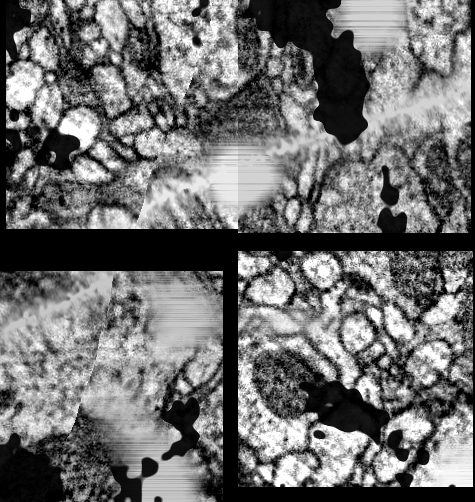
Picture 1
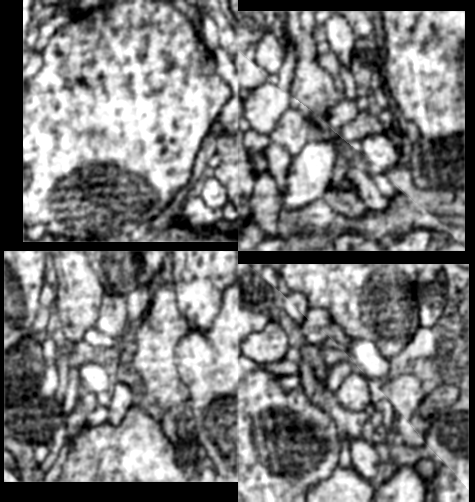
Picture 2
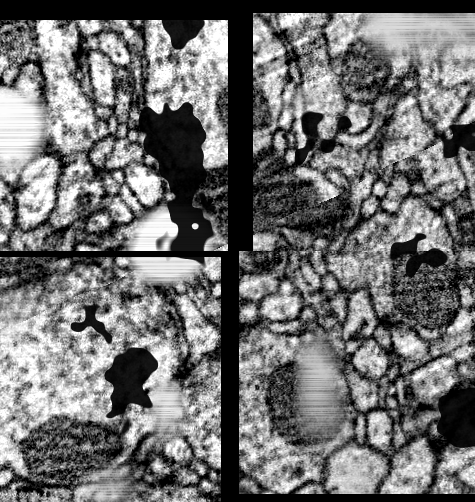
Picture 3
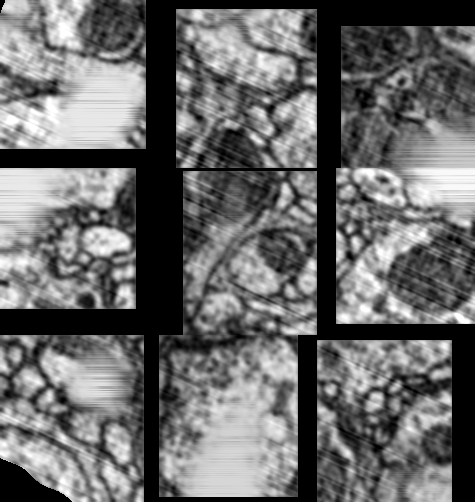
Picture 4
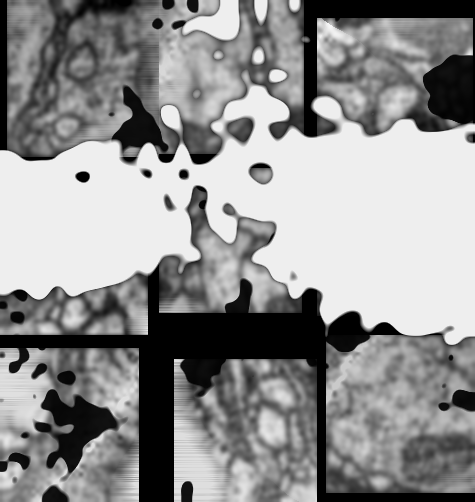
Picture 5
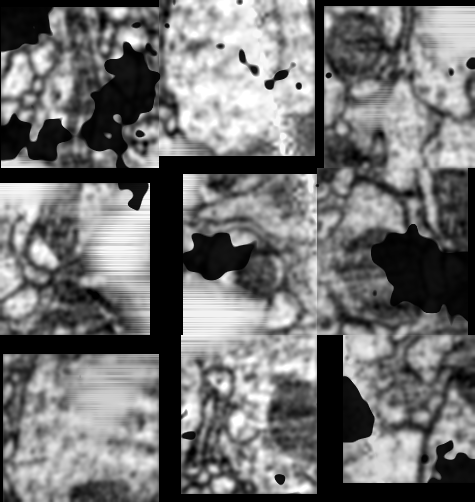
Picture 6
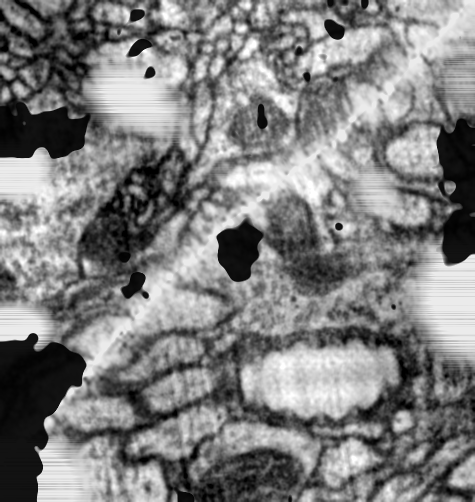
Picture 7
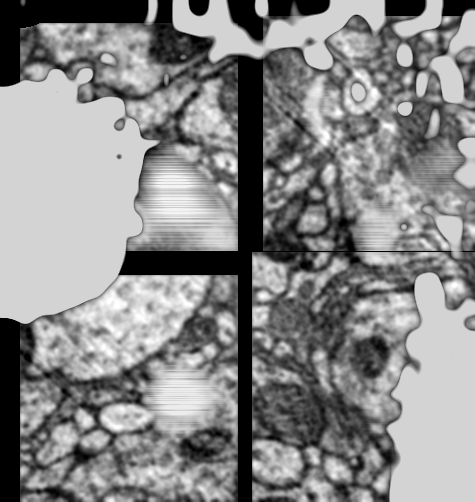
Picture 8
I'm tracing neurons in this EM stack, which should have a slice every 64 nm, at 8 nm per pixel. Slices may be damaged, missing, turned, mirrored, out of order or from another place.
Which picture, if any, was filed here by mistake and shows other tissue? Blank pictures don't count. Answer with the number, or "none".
7

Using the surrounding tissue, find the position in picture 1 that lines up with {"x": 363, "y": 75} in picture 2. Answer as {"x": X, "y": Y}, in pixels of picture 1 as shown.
{"x": 139, "y": 71}

